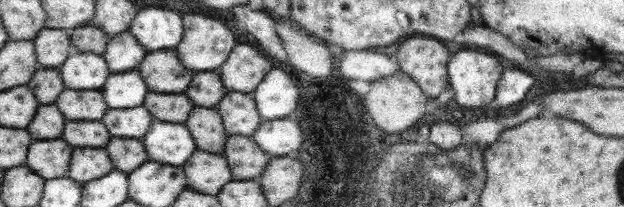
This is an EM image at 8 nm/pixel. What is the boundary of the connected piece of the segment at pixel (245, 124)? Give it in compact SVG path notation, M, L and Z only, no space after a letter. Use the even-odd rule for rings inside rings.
M230 92L215 107L225 123L226 134L250 136L261 126L261 115L251 94Z

